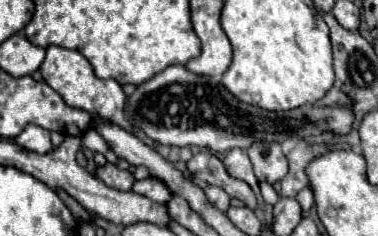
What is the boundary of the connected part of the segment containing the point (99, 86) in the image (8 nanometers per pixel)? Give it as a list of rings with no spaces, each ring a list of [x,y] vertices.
[[[55,45],[47,47],[47,57],[41,65],[41,75],[43,75],[45,83],[51,85],[63,97],[63,101],[69,107],[83,109],[83,111],[89,111],[89,113],[97,113],[103,119],[109,119],[109,121],[113,121],[121,127],[127,127],[127,131],[131,131],[131,133],[135,131],[135,127],[123,115],[125,95],[123,95],[121,85],[115,79],[99,79],[93,73],[91,63],[79,51],[65,49],[65,47],[55,47]]]

